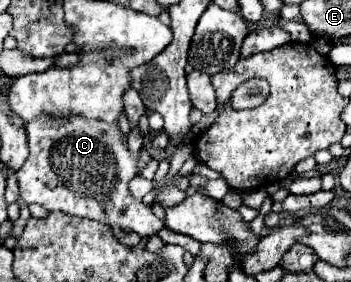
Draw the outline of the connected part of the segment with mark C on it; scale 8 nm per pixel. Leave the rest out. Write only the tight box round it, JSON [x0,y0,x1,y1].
[18,116,164,238]

